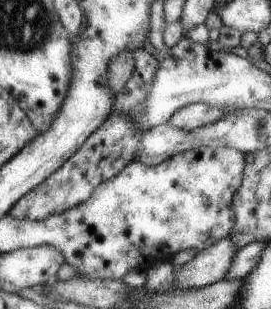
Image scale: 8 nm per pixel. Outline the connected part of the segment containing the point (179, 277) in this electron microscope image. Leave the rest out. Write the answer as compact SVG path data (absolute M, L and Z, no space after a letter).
M229 237L198 251L185 264L174 267L174 287L182 290L204 288L223 279L236 251L237 247Z

